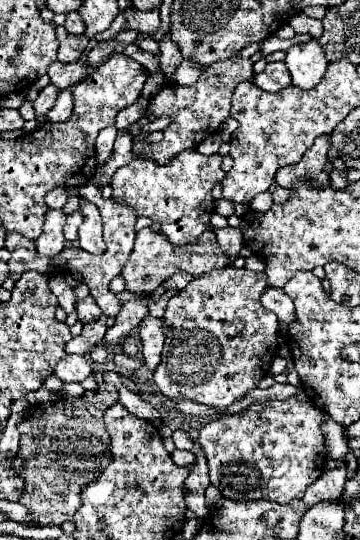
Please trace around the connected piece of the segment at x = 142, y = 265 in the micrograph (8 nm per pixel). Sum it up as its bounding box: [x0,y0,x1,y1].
[121,229,227,295]

